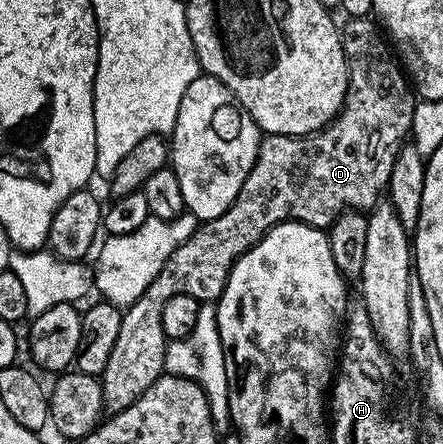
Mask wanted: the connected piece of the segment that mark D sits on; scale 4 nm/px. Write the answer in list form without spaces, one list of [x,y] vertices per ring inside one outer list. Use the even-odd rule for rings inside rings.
[[[349,18],[340,25],[341,45],[343,46],[343,54],[345,61],[349,64],[349,85],[347,86],[347,94],[345,95],[345,105],[338,112],[336,120],[327,128],[322,128],[320,132],[315,132],[307,136],[270,136],[262,135],[261,145],[257,151],[257,161],[255,166],[251,166],[251,170],[247,174],[247,178],[243,182],[243,186],[239,190],[239,194],[235,198],[235,202],[231,202],[229,209],[223,214],[219,214],[219,218],[214,220],[206,220],[198,223],[197,229],[191,234],[191,238],[187,238],[187,242],[183,242],[171,254],[171,258],[167,258],[167,262],[163,262],[163,270],[159,270],[159,274],[155,274],[155,279],[151,281],[151,286],[147,286],[147,290],[143,290],[143,294],[139,294],[139,298],[134,304],[128,305],[122,311],[121,321],[119,322],[119,334],[115,338],[115,346],[111,349],[111,358],[107,358],[107,366],[101,372],[99,377],[101,382],[101,393],[103,394],[103,402],[105,403],[104,411],[112,414],[114,412],[122,412],[127,410],[127,406],[131,406],[143,393],[147,390],[147,386],[151,386],[165,372],[165,346],[166,339],[163,334],[163,306],[167,304],[168,299],[175,298],[175,294],[187,294],[194,296],[196,300],[202,302],[216,302],[223,294],[223,290],[227,286],[227,278],[233,269],[233,263],[245,253],[251,246],[255,246],[255,242],[259,242],[266,236],[269,231],[276,226],[282,224],[285,220],[298,220],[304,224],[310,224],[316,228],[328,229],[333,223],[337,213],[344,212],[349,209],[353,210],[371,210],[376,206],[377,201],[382,199],[383,193],[388,189],[389,179],[391,178],[391,166],[395,166],[395,158],[399,154],[401,145],[406,143],[407,137],[410,135],[412,126],[413,109],[415,105],[415,92],[411,87],[410,81],[407,79],[406,73],[403,71],[402,65],[399,63],[398,57],[393,56],[394,49],[391,47],[390,41],[387,39],[386,33],[377,29],[378,21],[373,18]]]

